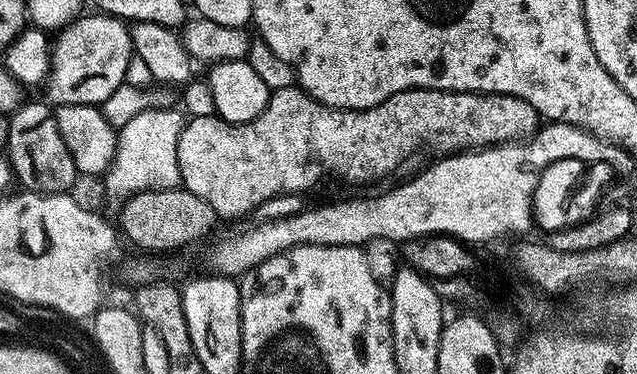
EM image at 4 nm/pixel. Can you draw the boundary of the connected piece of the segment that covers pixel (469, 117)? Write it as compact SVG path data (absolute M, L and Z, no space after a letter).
M298 85L283 86L270 95L268 106L256 119L249 120L247 123L231 123L215 114L192 117L184 125L177 140L177 164L180 165L180 183L182 189L193 192L193 196L201 196L209 208L213 208L220 219L239 218L242 214L249 215L255 212L261 204L270 198L281 194L302 195L303 190L310 186L315 186L326 174L332 174L335 178L340 178L343 182L375 182L378 178L387 178L398 166L406 164L410 158L415 158L418 154L437 154L433 156L446 156L460 152L478 152L491 146L501 146L504 144L519 144L524 140L530 139L532 135L540 129L541 115L530 106L525 100L517 96L508 94L476 94L474 92L460 92L457 90L402 90L393 96L389 96L381 104L377 104L368 110L338 110L336 106L327 106L324 102L318 102L311 97L306 90Z

